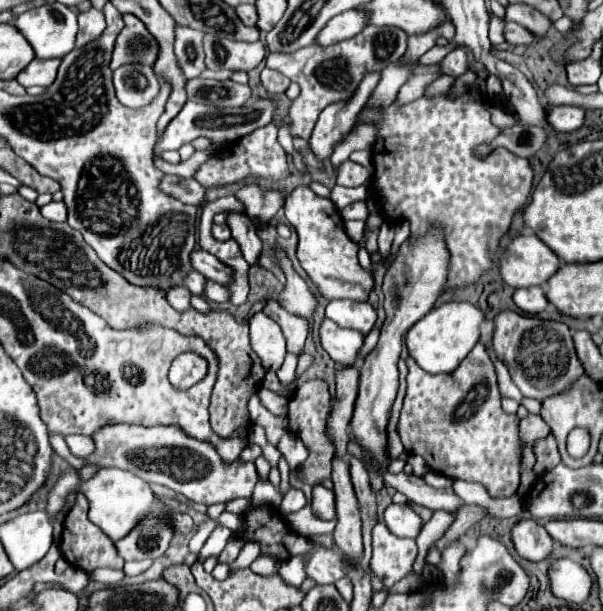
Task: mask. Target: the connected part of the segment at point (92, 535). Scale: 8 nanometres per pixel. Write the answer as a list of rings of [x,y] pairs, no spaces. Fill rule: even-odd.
[[[78,495],[75,504],[69,514],[65,516],[63,522],[63,534],[61,534],[61,554],[65,556],[65,560],[81,570],[95,570],[95,568],[115,568],[121,570],[123,568],[123,558],[117,554],[115,544],[111,542],[111,538],[107,538],[95,524],[91,524],[88,518],[89,503],[84,495]]]

